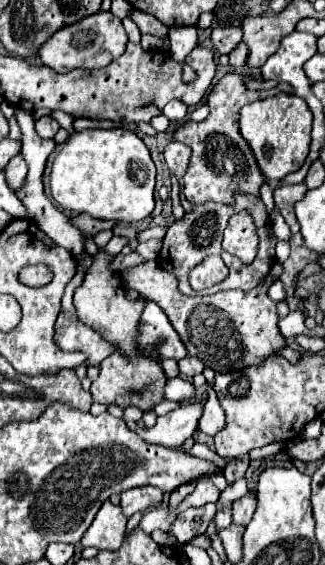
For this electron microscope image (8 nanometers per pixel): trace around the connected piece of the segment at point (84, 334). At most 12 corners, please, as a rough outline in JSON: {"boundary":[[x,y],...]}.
{"boundary":[[78,260],[56,320],[56,344],[102,362],[116,350],[96,330],[78,322],[72,304],[86,268]]}

